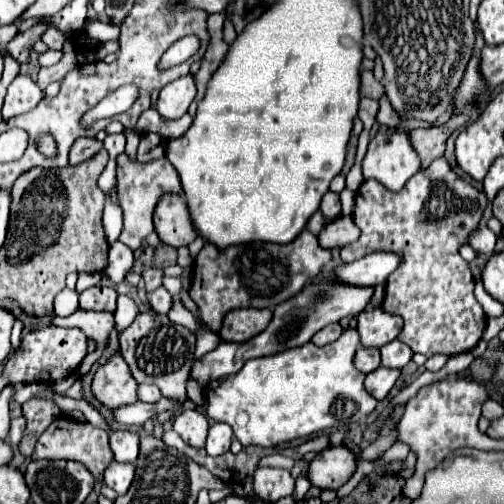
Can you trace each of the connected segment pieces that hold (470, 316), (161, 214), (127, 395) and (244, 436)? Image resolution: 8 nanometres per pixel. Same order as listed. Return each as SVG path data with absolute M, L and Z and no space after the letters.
M444 158L432 162L426 170L412 176L400 192L390 192L376 180L364 180L356 192L356 206L352 212L354 224L360 228L360 238L342 248L340 256L344 262L354 262L372 252L394 252L402 258L394 274L386 282L386 296L382 308L390 314L398 314L404 320L404 328L398 340L408 344L414 352L430 358L432 354L456 356L474 350L486 328L486 314L474 298L474 280L468 262L458 254L460 244L468 240L468 234L478 226L486 198L472 184L460 180Z
M174 192L160 196L154 210L154 228L160 240L174 248L188 246L196 238L192 220L188 218L186 202L180 194Z
M120 354L98 370L92 392L108 408L128 406L138 400L138 382L132 378L128 364Z
M344 330L336 342L324 348L308 342L296 350L248 360L240 372L206 386L206 406L210 400L208 416L230 424L242 446L254 444L262 448L272 448L280 442L340 426L340 420L332 410L332 402L348 400L348 410L354 408L354 422L358 422L376 408L376 400L364 390L364 374L352 364L358 344L358 332Z

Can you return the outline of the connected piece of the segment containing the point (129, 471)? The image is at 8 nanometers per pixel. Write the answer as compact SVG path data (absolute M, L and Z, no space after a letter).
M112 462L104 472L104 484L116 490L118 496L124 496L128 492L128 486L134 480L134 470L136 464L132 462Z

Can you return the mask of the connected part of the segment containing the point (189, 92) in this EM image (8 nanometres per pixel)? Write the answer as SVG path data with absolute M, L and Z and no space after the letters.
M192 74L180 76L180 78L176 78L174 82L166 84L166 86L160 90L156 110L158 110L158 112L162 114L162 118L166 118L166 120L180 118L180 116L186 114L186 110L188 110L190 102L194 100L194 96L196 96L194 76L192 76Z

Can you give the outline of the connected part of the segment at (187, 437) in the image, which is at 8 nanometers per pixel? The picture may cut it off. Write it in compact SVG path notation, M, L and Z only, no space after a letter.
M182 410L178 416L174 416L172 430L178 432L190 446L202 448L208 434L208 418L198 410Z

